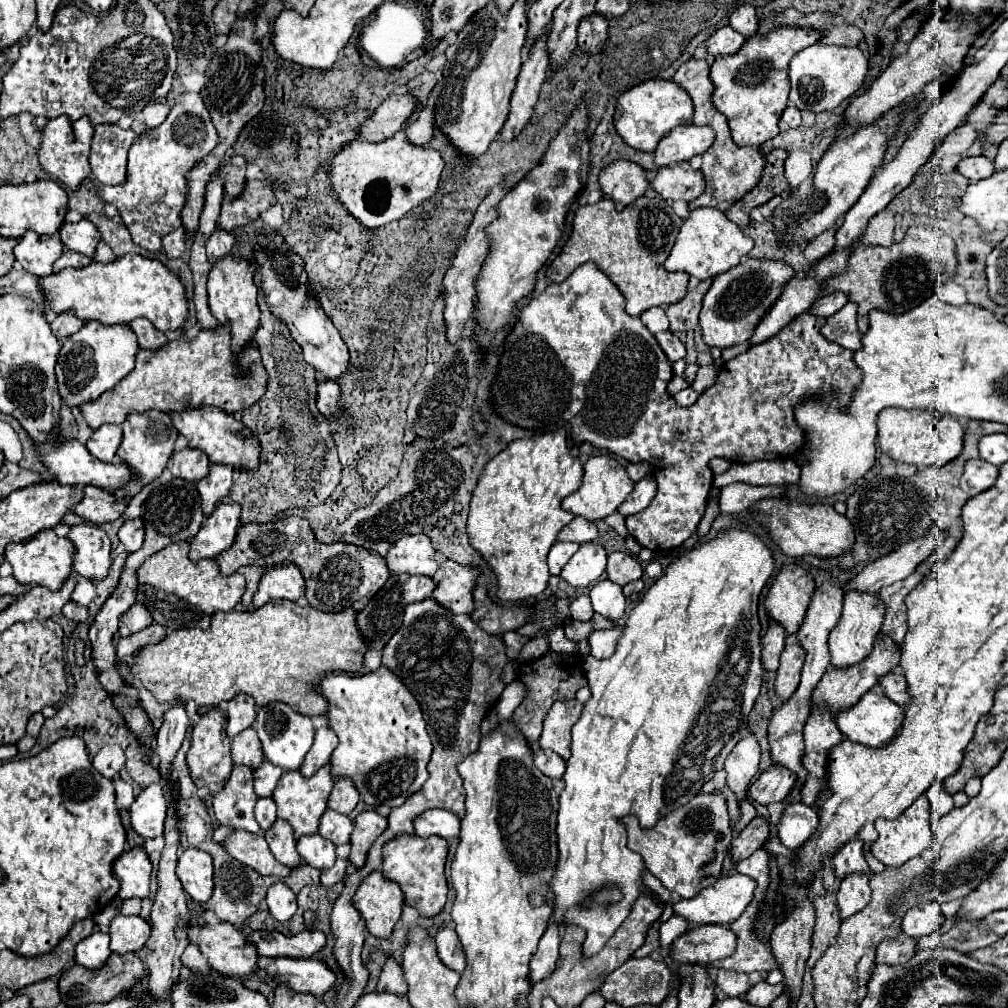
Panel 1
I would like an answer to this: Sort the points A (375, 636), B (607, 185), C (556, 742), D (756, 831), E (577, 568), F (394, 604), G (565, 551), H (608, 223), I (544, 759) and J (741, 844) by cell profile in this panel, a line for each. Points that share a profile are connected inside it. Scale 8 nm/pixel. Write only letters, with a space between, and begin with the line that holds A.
A F
B
C
D J
E
G
H
I

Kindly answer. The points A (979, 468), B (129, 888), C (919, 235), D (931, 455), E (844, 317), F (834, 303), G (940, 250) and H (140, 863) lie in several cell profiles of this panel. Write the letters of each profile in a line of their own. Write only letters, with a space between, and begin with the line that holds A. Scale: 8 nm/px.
A
B H
C G
D
E
F

